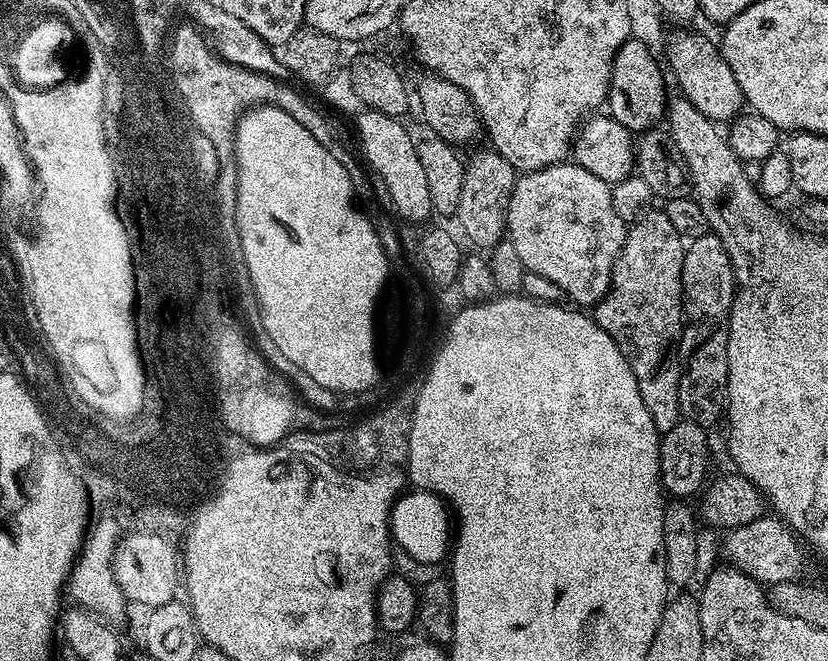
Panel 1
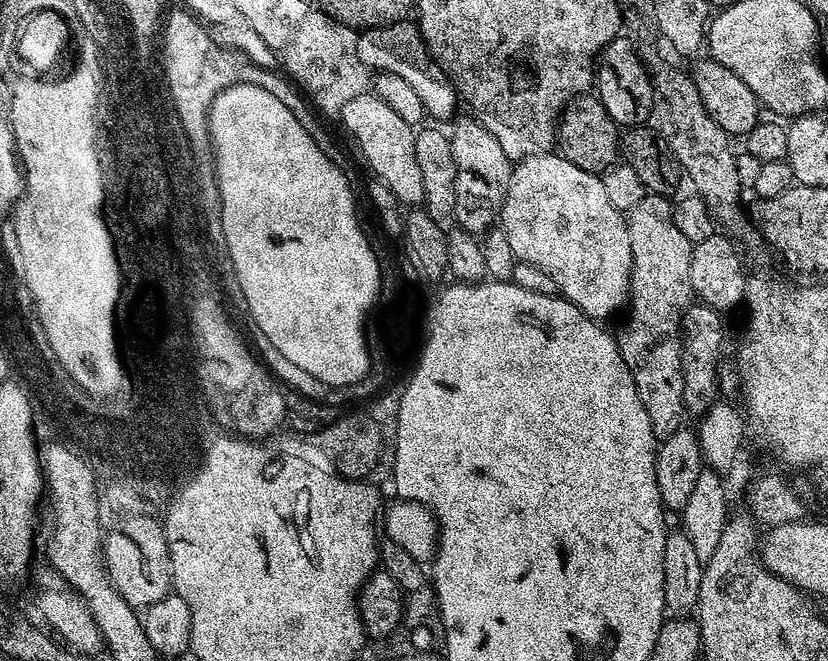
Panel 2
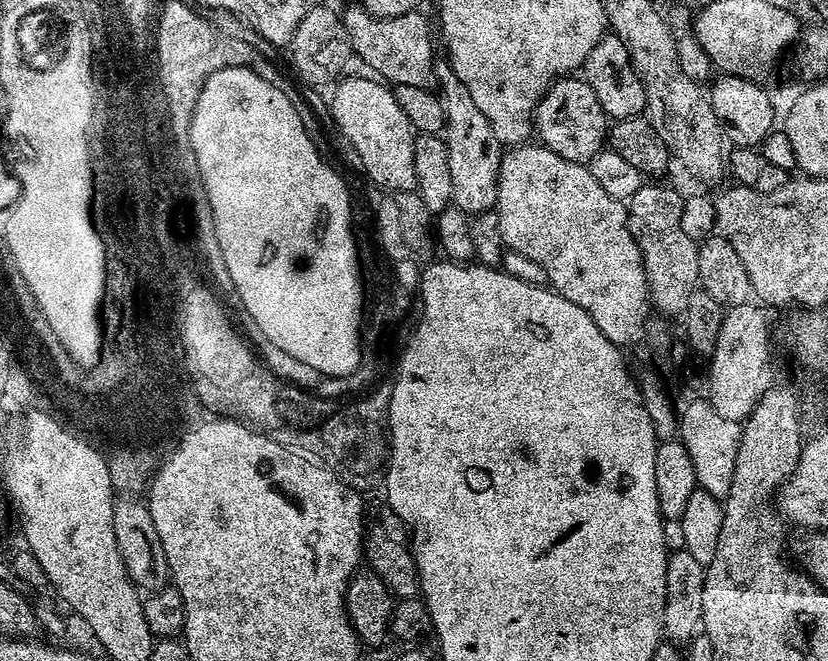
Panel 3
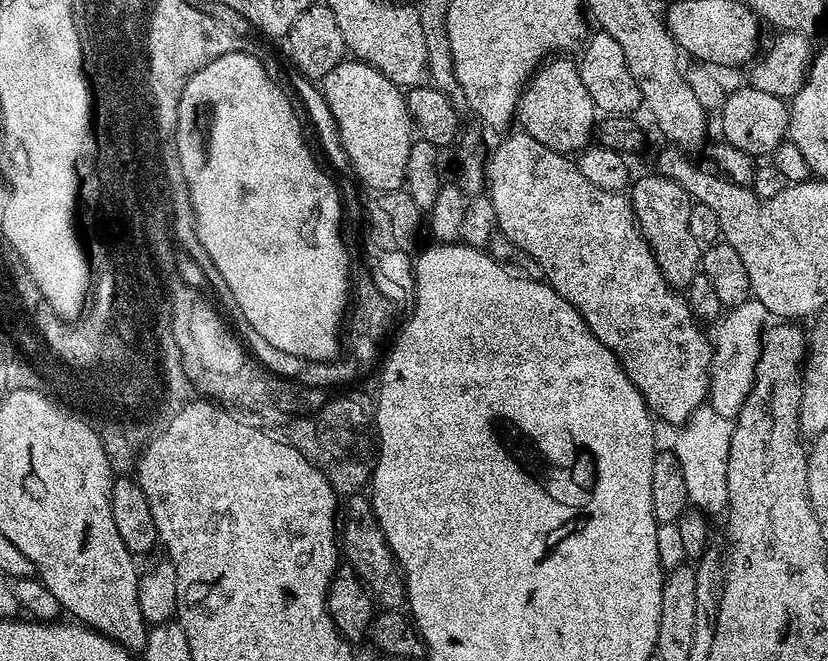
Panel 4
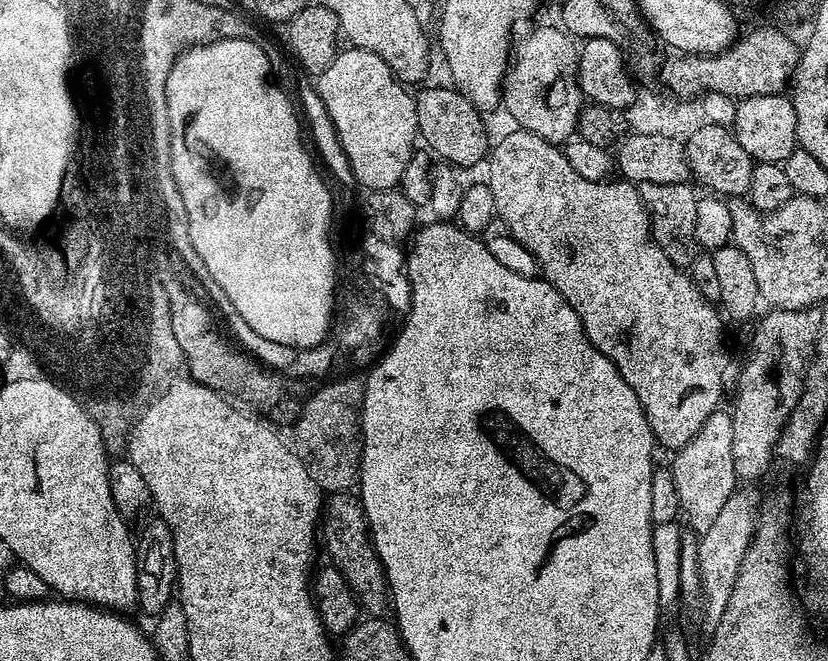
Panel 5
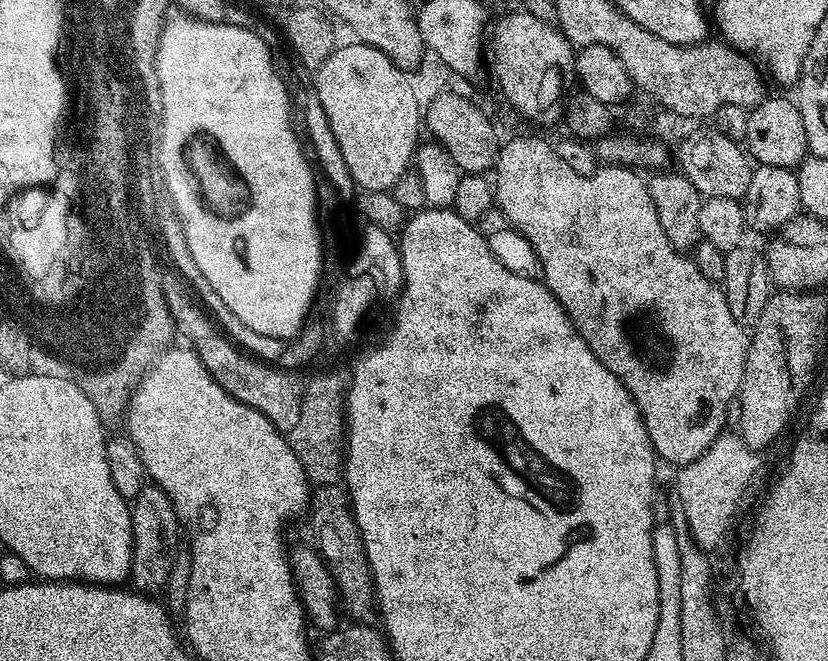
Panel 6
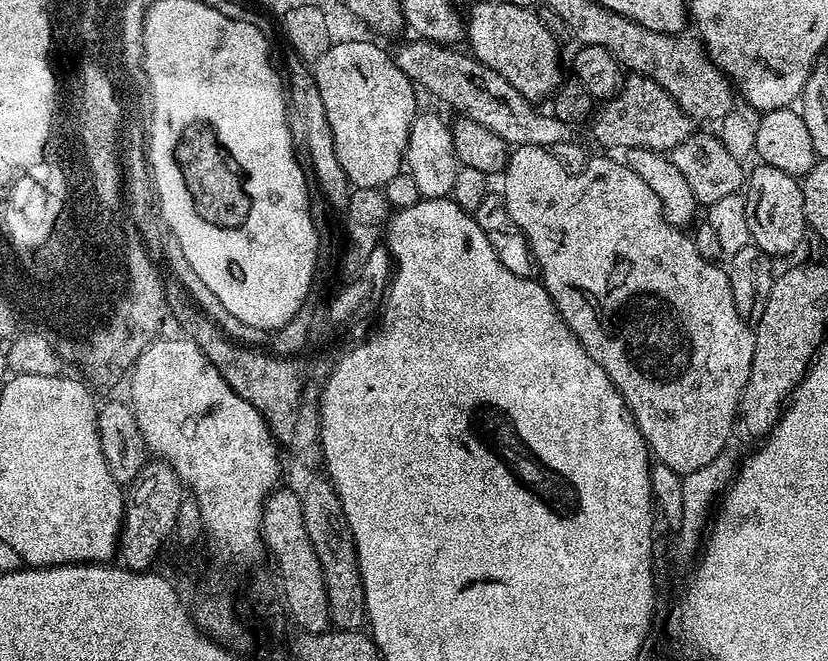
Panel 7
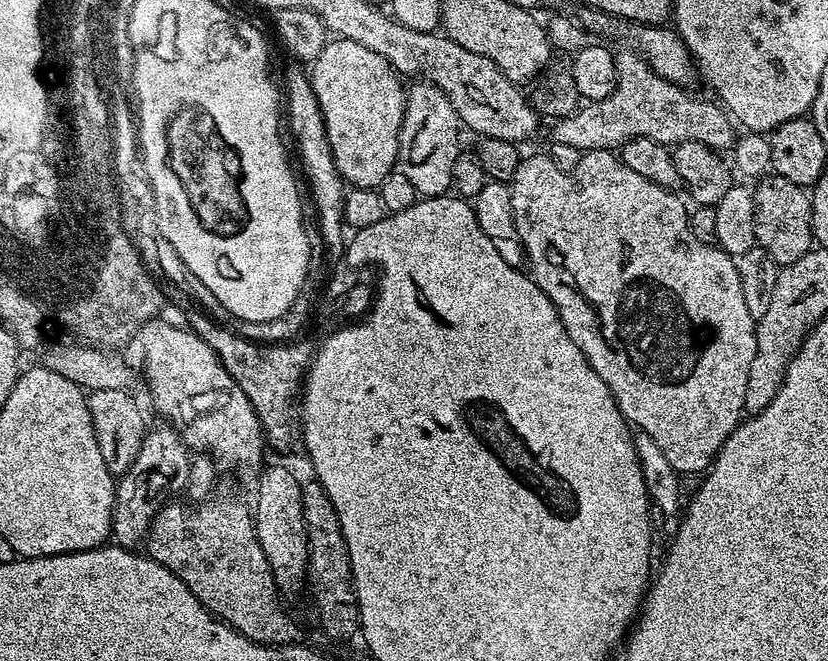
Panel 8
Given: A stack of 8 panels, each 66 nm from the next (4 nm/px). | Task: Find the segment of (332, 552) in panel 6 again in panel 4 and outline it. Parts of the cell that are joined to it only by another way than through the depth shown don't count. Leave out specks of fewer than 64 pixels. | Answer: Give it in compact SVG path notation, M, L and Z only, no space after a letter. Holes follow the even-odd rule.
M349 495L343 501L342 527L338 532L338 544L346 563L360 569L361 575L372 584L373 591L380 596L384 604L399 604L400 583L404 580L404 573L401 572L400 563L394 558L394 554L382 534L382 526L374 514L371 499L367 495Z

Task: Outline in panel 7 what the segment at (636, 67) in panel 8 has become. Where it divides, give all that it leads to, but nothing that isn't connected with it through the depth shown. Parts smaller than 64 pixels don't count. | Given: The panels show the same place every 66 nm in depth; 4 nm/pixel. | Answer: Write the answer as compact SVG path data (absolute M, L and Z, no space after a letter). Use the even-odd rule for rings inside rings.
M635 74L629 75L625 79L620 91L612 99L603 101L602 106L595 109L594 115L590 120L591 124L592 136L604 147L601 148L604 150L612 150L608 148L620 148L619 150L649 148L655 152L668 154L671 153L674 146L678 146L678 142L685 140L694 131L692 117L682 111L674 97L666 94L666 90L662 90L662 86L658 86L658 82Z

